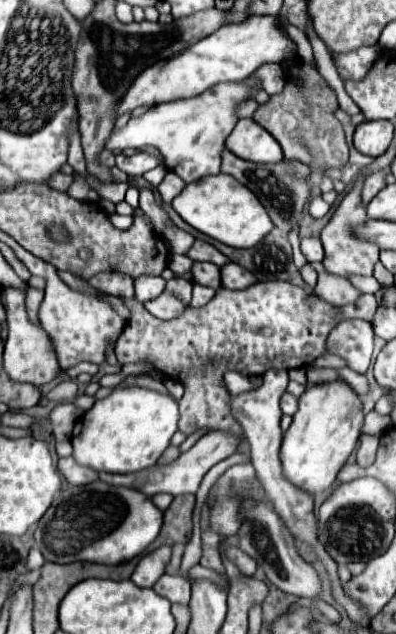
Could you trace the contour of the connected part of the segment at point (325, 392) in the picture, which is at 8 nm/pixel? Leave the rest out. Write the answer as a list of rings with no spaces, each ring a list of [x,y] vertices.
[[[344,380],[310,386],[298,398],[298,410],[292,416],[288,432],[284,434],[280,450],[284,476],[310,494],[326,490],[356,448],[356,442],[362,434],[362,424],[362,402]]]

